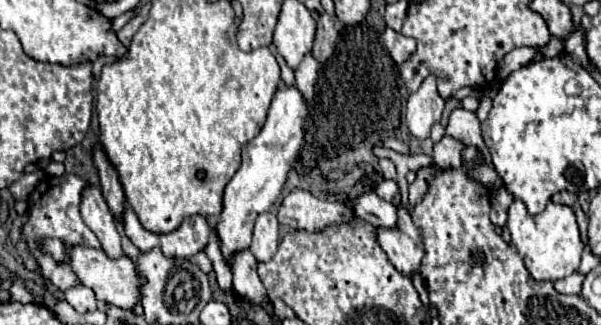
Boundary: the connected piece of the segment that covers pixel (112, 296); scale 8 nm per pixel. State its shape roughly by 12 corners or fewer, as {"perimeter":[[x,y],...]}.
{"perimeter":[[58,238],[38,246],[70,264],[96,300],[118,308],[140,302],[136,264],[104,250],[66,246]]}

